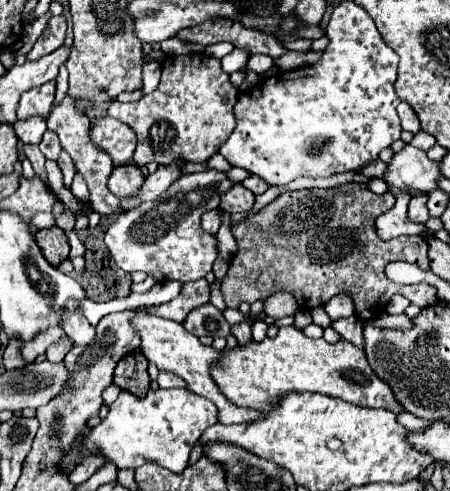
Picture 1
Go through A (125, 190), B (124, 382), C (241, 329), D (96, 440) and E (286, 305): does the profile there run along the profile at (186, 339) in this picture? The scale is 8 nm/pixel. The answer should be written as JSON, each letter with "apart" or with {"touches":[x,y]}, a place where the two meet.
{"A":"apart","B":{"touches":[144,356]},"C":"apart","D":{"touches":[208,400]},"E":"apart"}

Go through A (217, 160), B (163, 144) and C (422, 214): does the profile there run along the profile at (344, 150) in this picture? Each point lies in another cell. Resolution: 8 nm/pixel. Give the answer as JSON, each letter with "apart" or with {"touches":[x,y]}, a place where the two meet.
{"A":{"touches":[225,158]},"B":{"touches":[235,121]},"C":"apart"}

